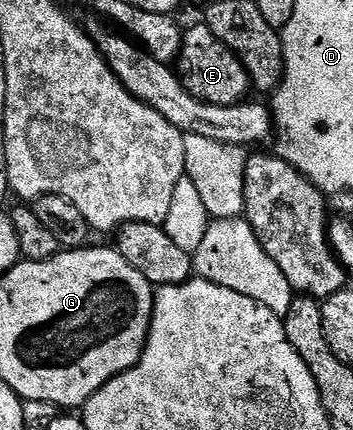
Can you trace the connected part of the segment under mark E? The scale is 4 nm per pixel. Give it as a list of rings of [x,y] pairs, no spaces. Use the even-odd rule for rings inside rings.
[[[205,24],[187,26],[183,35],[183,47],[177,59],[177,73],[183,81],[183,87],[197,100],[205,104],[235,106],[238,102],[248,101],[252,93],[251,78],[245,64],[229,49]]]

